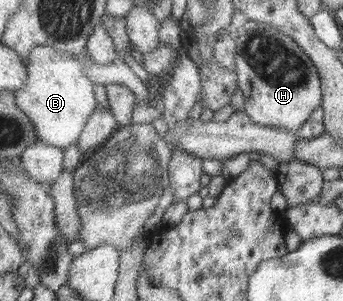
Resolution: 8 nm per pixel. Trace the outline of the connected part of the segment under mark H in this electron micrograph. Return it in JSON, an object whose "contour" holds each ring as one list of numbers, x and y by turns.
{"contour":[[248,20,238,28,235,37,237,39,236,72,239,75,239,87,244,95,244,110,259,126,298,133,312,113,323,104,322,79,315,62,294,38,284,34,271,23]]}

